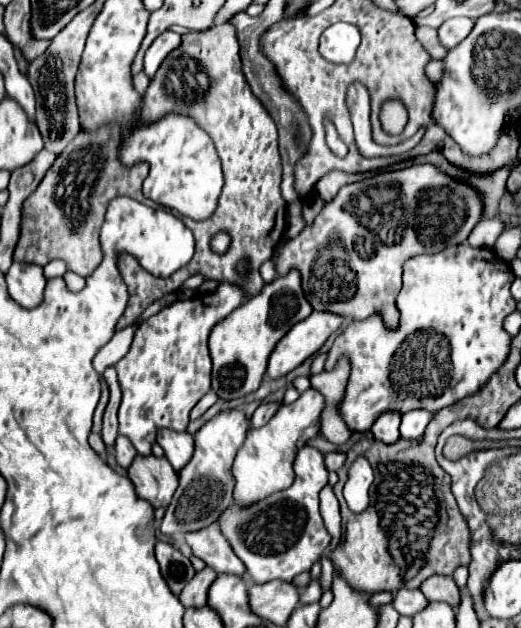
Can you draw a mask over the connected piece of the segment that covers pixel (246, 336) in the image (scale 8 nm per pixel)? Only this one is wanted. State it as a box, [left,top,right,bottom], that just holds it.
[209,269,313,401]

